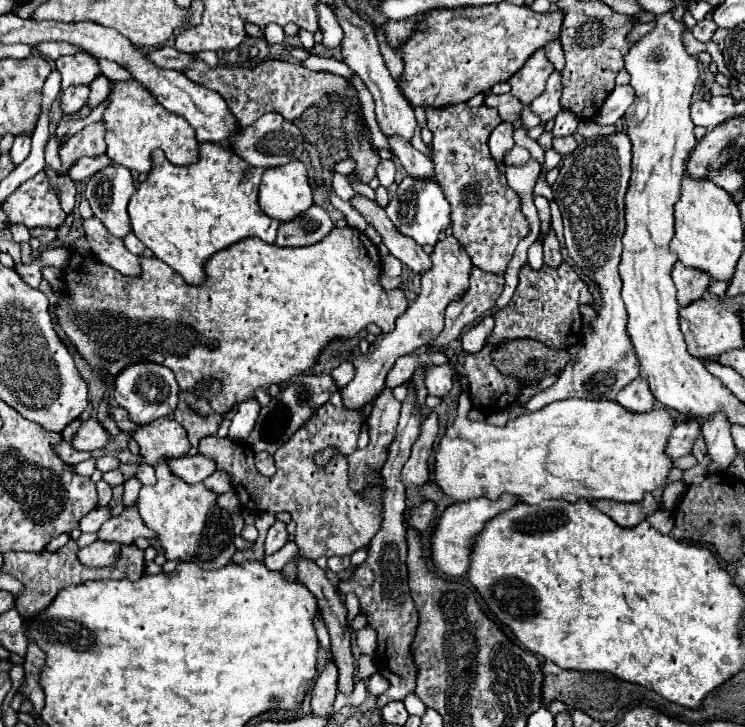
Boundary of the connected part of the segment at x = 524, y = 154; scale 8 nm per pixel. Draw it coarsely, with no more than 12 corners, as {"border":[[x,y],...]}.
{"border":[[514,146],[504,164],[522,166],[531,158],[530,152]]}

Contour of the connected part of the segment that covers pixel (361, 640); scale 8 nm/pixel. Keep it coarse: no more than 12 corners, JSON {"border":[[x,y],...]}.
{"border":[[370,626],[358,630],[356,644],[362,654],[374,656],[376,632]]}

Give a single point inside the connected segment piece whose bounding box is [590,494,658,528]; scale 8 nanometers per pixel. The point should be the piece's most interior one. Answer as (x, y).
(629, 514)

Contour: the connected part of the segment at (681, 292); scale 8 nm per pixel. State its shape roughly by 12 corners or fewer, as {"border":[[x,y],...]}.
{"border":[[674,264],[672,280],[682,306],[700,300],[708,274]]}

